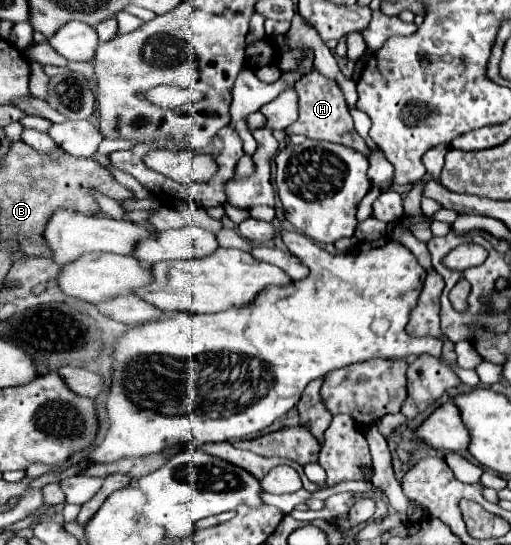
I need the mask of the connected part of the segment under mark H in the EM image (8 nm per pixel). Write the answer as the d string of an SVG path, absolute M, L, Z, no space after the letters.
M309 70L297 84L295 84L295 92L299 94L299 118L295 124L291 124L285 132L287 134L303 134L311 140L327 140L327 142L335 142L347 148L353 148L361 154L367 154L367 158L371 156L371 150L365 146L363 138L357 134L355 126L353 126L353 118L349 114L349 108L345 104L345 98L339 90L339 86L333 80L327 80L323 74Z

